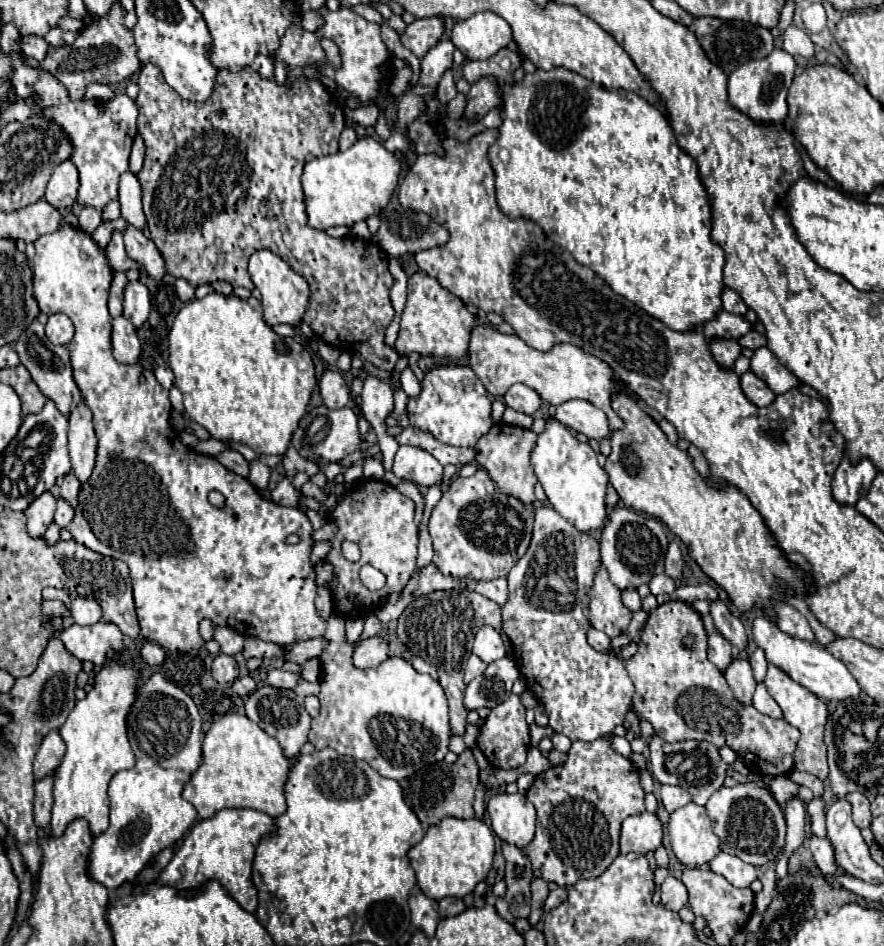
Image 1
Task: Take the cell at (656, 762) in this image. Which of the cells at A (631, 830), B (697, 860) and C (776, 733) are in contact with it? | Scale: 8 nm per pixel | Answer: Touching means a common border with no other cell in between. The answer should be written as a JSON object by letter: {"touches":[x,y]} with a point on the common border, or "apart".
{"A":"apart","B":{"touches":[698,803]},"C":{"touches":[686,739]}}

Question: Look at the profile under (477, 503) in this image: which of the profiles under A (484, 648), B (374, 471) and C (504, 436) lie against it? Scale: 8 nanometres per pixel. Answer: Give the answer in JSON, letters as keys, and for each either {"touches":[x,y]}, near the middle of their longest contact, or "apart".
{"A":"apart","B":"apart","C":{"touches":[498,487]}}

